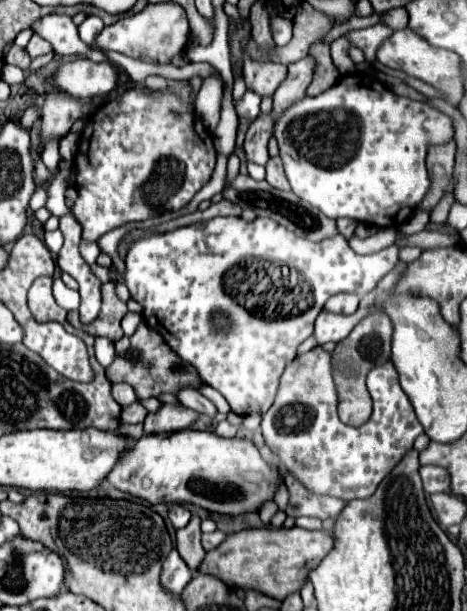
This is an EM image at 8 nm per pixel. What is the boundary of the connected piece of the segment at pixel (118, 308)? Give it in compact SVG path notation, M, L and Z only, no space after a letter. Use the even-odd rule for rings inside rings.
M104 283L102 285L102 309L100 309L98 317L90 323L82 323L78 311L70 311L68 321L72 327L82 329L90 335L100 335L100 337L108 337L112 341L118 341L124 335L120 321L126 315L126 311L128 311L126 303L120 301L114 293L114 283Z

